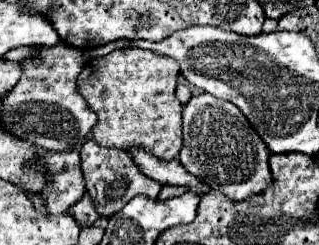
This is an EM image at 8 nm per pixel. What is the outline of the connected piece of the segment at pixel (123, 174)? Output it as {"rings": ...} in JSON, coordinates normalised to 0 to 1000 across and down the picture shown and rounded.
{"rings":[[[273,571],[254,596],[254,694],[260,694],[260,727],[266,727],[273,784],[285,792],[285,808],[304,800],[304,767],[298,767],[304,743],[310,735],[329,743],[329,800],[298,808],[304,816],[298,849],[304,849],[310,882],[348,882],[348,873],[373,865],[429,792],[455,792],[467,808],[492,808],[492,792],[505,776],[498,743],[486,743],[486,735],[461,727],[455,710],[442,710],[436,678],[423,678],[423,661],[417,661],[404,620],[373,612],[373,604],[323,604],[298,571]]]}

